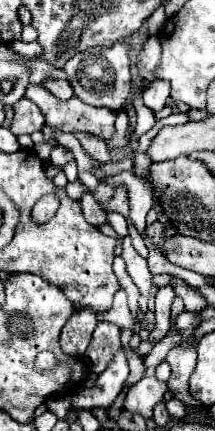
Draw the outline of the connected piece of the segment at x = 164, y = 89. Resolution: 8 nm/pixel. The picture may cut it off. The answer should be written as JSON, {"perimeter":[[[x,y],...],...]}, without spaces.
{"perimeter":[[[155,79],[151,81],[149,87],[145,87],[143,91],[143,103],[151,109],[151,111],[159,111],[167,105],[169,101],[169,83],[163,79]]]}

